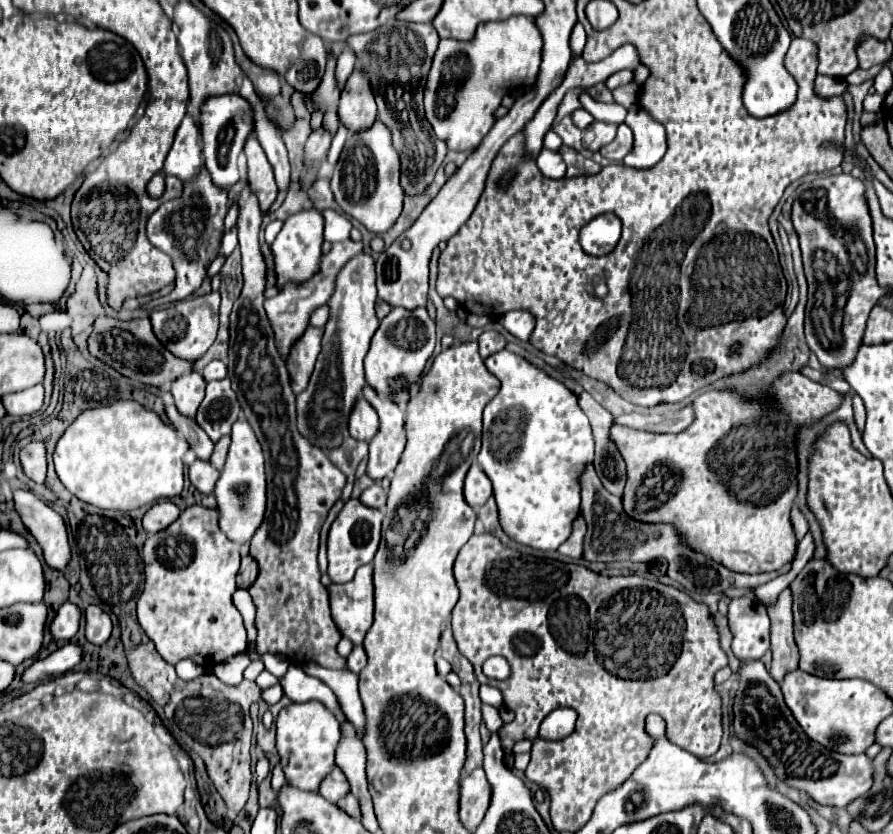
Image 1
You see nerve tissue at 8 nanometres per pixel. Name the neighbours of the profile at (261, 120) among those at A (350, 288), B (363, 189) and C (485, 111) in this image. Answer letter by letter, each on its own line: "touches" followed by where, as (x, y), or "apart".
A: apart
B: apart
C: apart

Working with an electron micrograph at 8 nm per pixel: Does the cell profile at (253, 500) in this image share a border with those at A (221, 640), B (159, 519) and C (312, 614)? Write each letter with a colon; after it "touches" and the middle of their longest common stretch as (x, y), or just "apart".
A: touches (223, 531)
B: apart
C: touches (264, 473)

